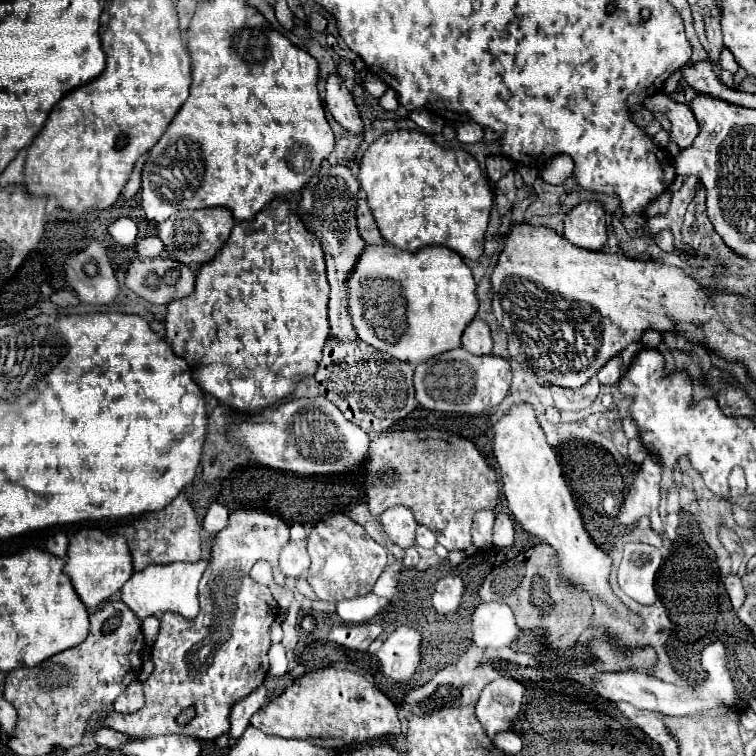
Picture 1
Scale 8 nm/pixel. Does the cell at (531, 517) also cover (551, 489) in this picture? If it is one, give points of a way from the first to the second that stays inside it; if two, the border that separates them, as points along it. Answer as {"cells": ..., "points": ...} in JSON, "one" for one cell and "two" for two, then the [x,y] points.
{"cells":"one","points":[[543,503]]}

